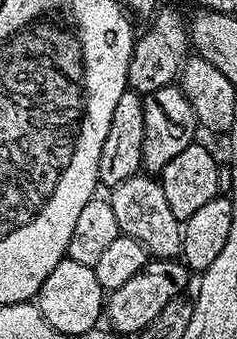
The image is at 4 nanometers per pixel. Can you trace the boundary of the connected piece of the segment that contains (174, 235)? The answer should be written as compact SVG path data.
M137 175L122 183L111 186L110 200L114 215L118 218L121 234L130 239L138 239L142 247L153 258L176 259L181 256L180 244L184 238L182 223L170 211L166 203L166 191L162 191L159 180L152 175Z

